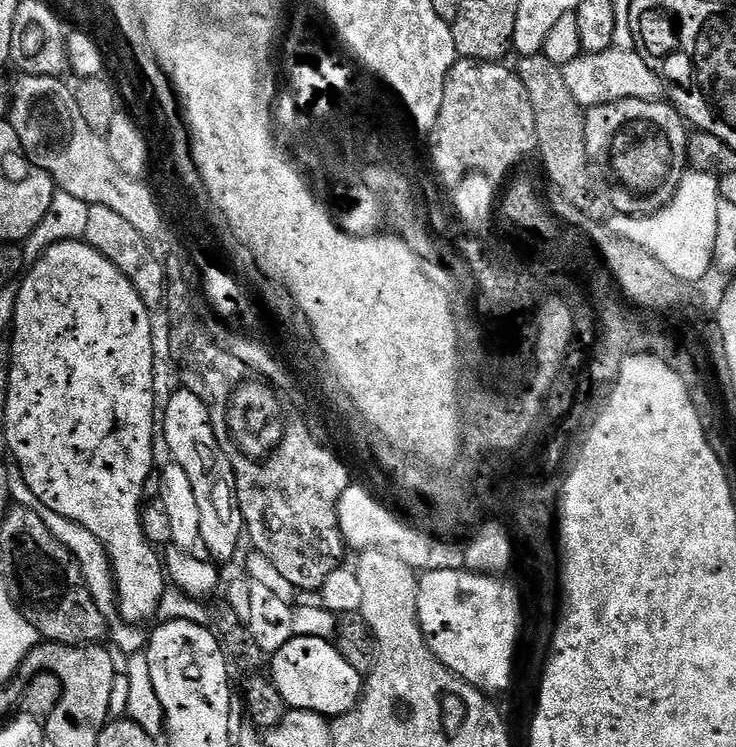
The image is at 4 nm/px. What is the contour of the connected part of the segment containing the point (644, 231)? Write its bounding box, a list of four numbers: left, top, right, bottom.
[610,171,720,282]

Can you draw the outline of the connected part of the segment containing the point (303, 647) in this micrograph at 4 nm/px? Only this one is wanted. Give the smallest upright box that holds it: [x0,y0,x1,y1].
[268,635,363,718]

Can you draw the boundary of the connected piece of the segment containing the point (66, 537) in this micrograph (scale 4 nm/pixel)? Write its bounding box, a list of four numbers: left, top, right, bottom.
[8,470,146,654]

